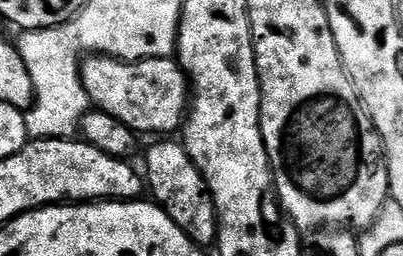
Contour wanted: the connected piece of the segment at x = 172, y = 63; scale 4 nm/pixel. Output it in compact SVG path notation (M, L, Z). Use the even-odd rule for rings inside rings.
M91 54L84 59L81 65L81 73L83 72L83 88L86 99L100 112L108 112L113 118L117 118L117 122L121 122L125 126L129 126L137 134L143 132L163 132L159 134L175 134L182 129L185 123L185 117L189 111L189 81L183 67L179 65L178 59L175 58L156 58L153 60L117 60L114 56L104 56L102 54Z

